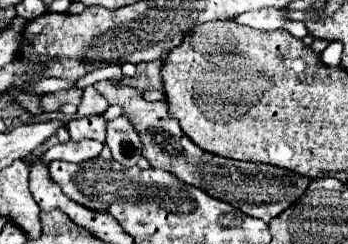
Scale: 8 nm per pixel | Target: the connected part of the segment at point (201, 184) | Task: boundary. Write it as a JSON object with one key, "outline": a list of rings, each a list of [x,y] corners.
{"outline":[[[105,80],[96,82],[94,88],[108,100],[110,106],[122,108],[122,116],[126,116],[132,122],[134,130],[138,132],[142,140],[142,156],[150,162],[152,168],[168,170],[178,180],[196,186],[214,198],[228,202],[230,206],[242,210],[252,218],[260,218],[268,224],[274,216],[292,206],[306,192],[310,184],[308,176],[300,176],[292,170],[282,170],[272,164],[250,164],[242,160],[228,160],[224,156],[204,152],[200,146],[194,146],[194,142],[182,132],[178,120],[168,114],[168,106],[164,100],[146,102],[134,86]]]}

